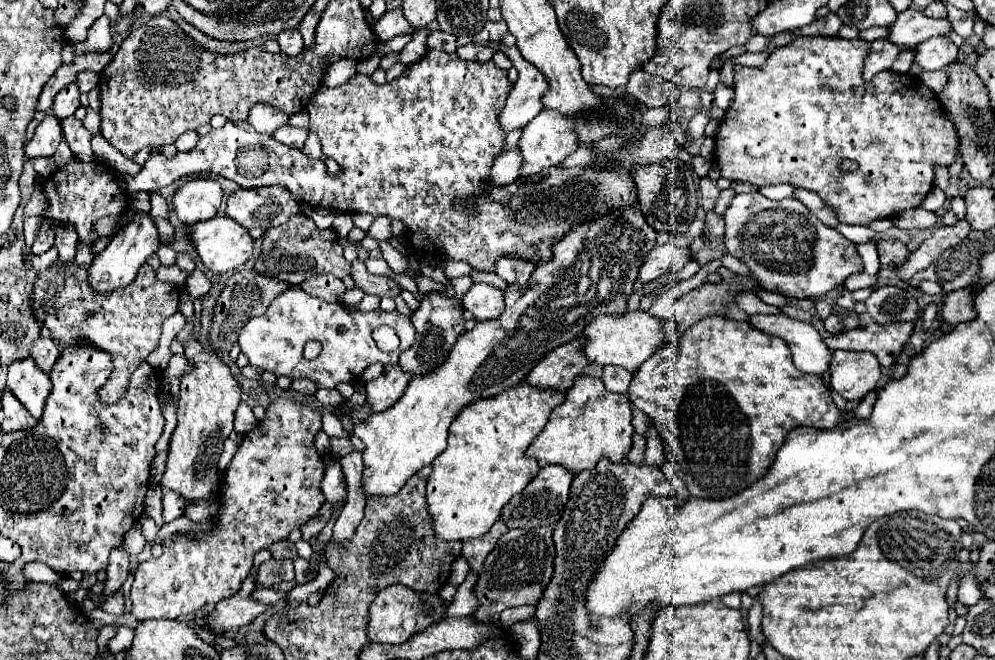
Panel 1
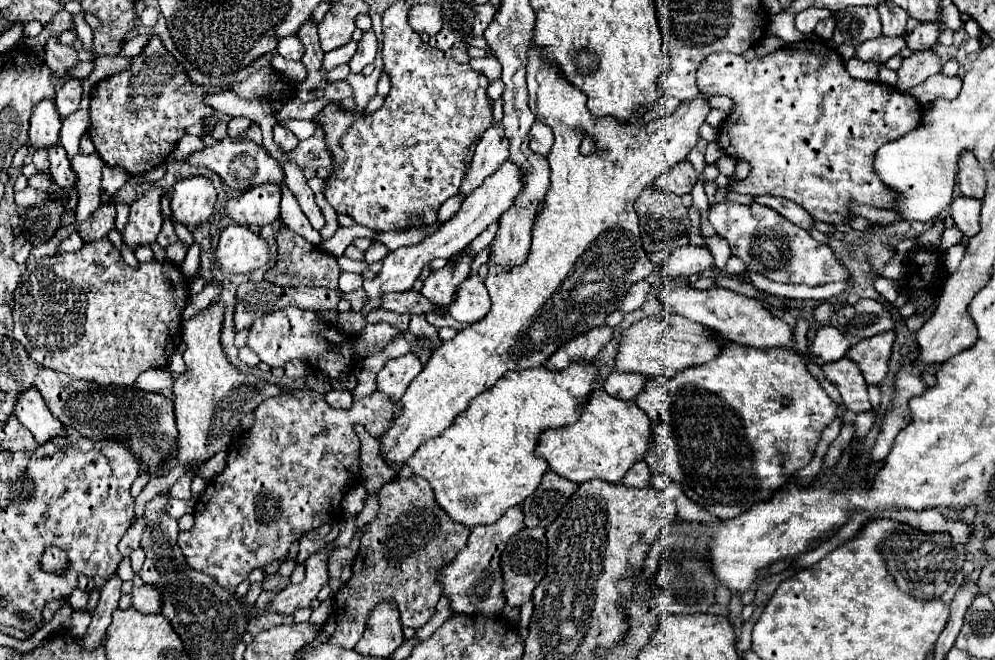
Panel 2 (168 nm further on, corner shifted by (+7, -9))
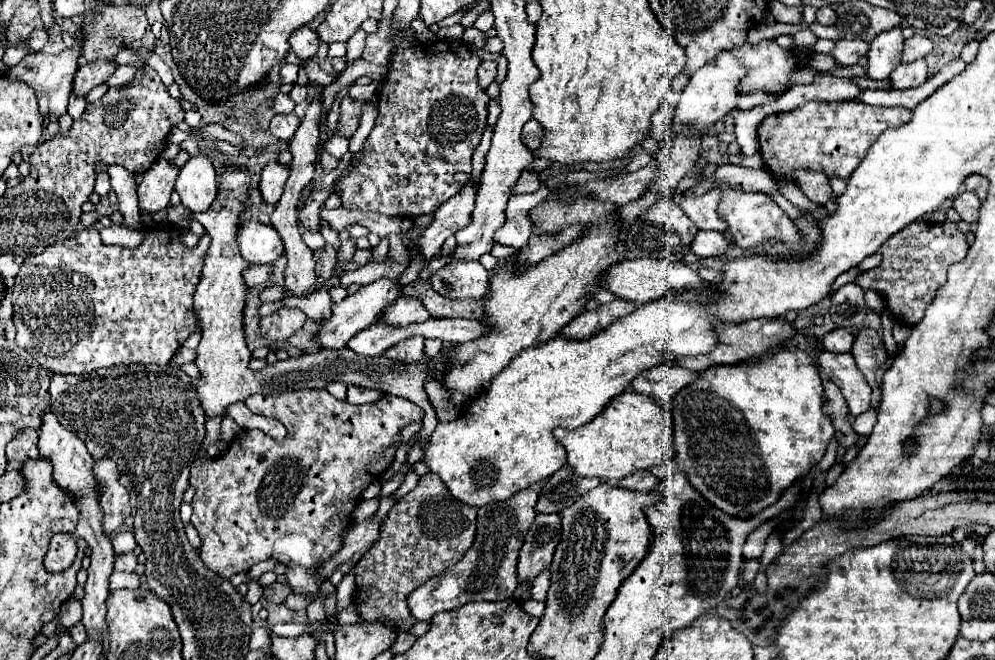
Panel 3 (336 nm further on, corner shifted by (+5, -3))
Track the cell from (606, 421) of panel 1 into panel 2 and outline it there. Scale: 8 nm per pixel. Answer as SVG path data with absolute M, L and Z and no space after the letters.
M605 390L589 392L581 416L575 424L567 424L561 430L541 432L535 456L545 458L549 468L571 482L587 482L591 478L601 478L617 484L633 462L641 460L649 448L651 420L647 414L635 406L635 402L619 400L609 396Z

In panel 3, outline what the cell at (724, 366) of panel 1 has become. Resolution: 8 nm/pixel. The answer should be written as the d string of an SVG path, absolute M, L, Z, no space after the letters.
M777 348L775 352L763 356L763 360L755 362L755 364L739 364L739 366L713 366L705 372L701 372L701 378L697 378L691 386L683 388L677 398L675 398L675 410L673 410L673 424L675 424L675 444L677 444L677 458L681 462L683 472L687 474L687 480L691 482L691 486L701 492L711 504L715 504L719 510L737 516L741 512L749 512L749 514L757 514L761 510L765 510L767 506L775 504L779 500L779 496L791 488L799 478L803 478L811 468L815 468L819 464L819 460L823 458L829 442L835 438L835 430L831 426L831 420L823 414L821 410L823 406L823 386L821 386L821 378L817 374L817 368L811 360L811 356L805 350L797 350L797 348Z

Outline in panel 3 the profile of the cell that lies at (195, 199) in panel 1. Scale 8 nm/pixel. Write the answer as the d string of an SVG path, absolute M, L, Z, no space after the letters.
M205 156L189 158L181 166L175 190L187 210L193 214L207 212L217 196L217 172L213 162Z

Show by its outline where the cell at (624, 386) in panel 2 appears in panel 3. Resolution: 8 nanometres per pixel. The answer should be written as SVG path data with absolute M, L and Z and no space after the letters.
M655 366L643 374L639 374L633 382L631 388L635 392L659 398L659 400L671 400L681 388L689 386L693 378L699 378L699 372L681 368L681 366Z

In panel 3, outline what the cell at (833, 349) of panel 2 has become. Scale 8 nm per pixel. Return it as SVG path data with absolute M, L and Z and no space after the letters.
M837 328L837 330L831 330L829 334L825 334L823 338L823 348L829 350L829 352L851 352L851 346L853 346L853 336L843 330L843 328Z

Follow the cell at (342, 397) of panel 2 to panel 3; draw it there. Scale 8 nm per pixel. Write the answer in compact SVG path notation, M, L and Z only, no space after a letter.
M349 386L347 390L347 400L351 404L363 404L363 402L377 402L379 398L383 398L383 390L369 390L369 388L361 388L361 386Z

